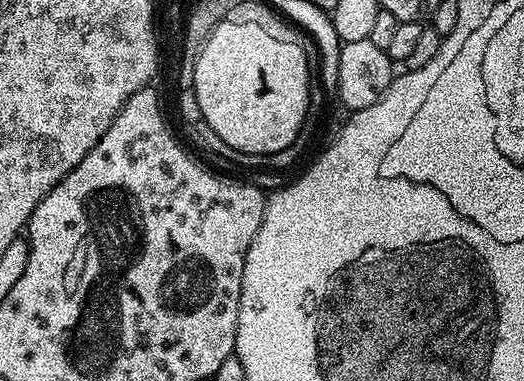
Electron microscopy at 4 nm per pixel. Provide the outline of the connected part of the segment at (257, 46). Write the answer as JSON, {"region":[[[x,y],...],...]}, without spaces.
{"region":[[[244,24],[238,34],[232,34],[228,30],[215,32],[212,35],[212,44],[207,50],[205,58],[198,60],[196,76],[191,86],[191,89],[197,94],[198,106],[201,107],[201,118],[206,128],[213,131],[222,142],[226,142],[226,145],[247,155],[268,155],[274,154],[276,151],[286,150],[288,146],[299,138],[299,131],[302,130],[303,120],[307,118],[308,99],[310,98],[309,62],[310,56],[307,51],[300,56],[292,56],[292,48],[276,48],[276,44],[272,40],[260,40],[260,32],[248,32]]]}

